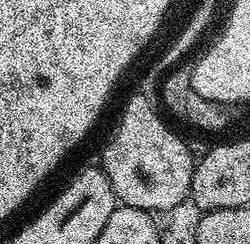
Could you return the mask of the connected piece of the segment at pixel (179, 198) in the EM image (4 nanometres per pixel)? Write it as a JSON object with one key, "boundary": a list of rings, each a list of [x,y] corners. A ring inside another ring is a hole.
{"boundary":[[[138,92],[132,94],[123,106],[111,143],[103,150],[101,168],[122,205],[148,212],[175,210],[188,201],[196,155],[191,155],[190,148],[163,123],[164,115],[155,111],[155,102],[150,97]]]}

